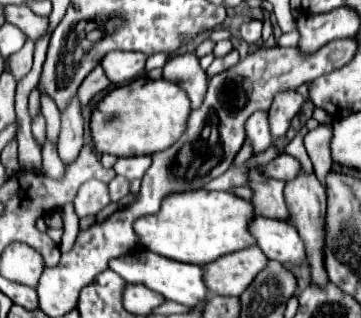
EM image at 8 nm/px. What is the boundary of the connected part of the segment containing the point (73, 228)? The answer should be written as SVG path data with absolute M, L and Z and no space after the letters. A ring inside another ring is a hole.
M68 203L64 209L60 209L60 215L64 219L64 237L62 237L62 243L60 243L60 251L66 253L66 251L72 249L80 227L78 227L78 215L76 215L72 203Z

